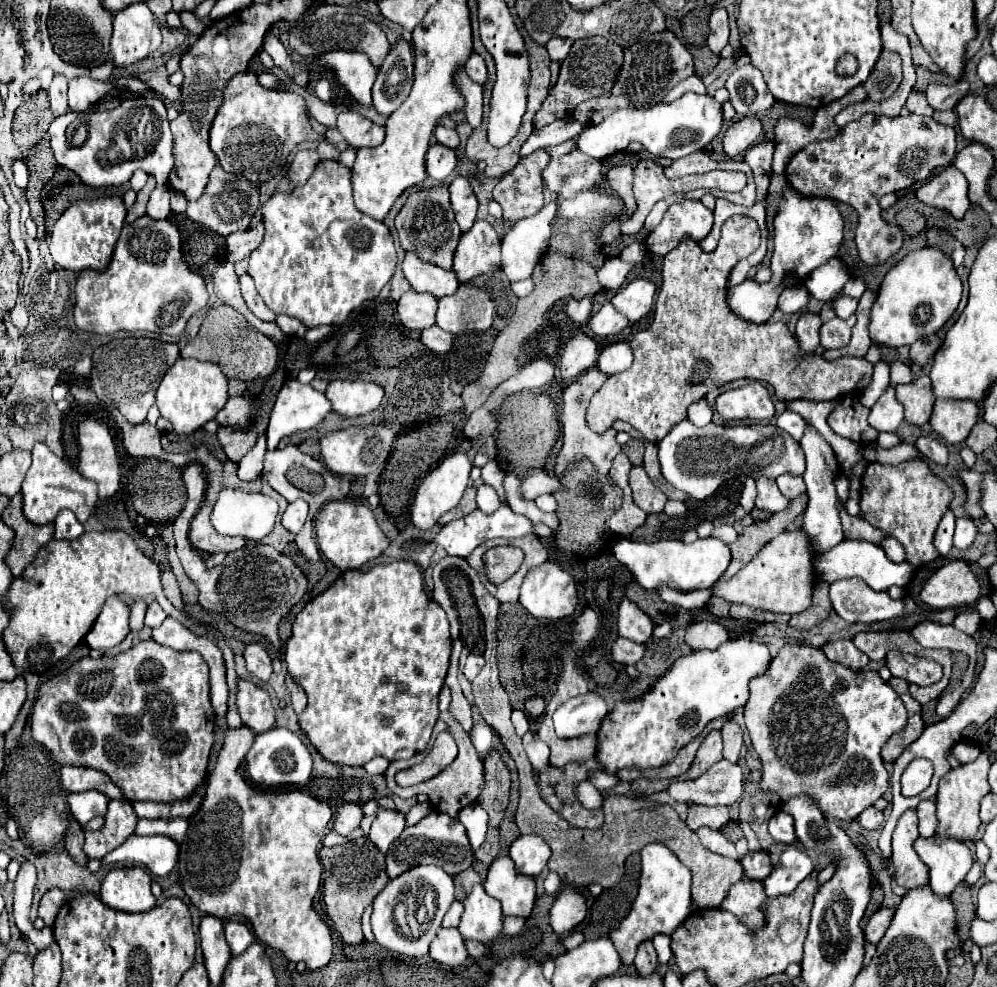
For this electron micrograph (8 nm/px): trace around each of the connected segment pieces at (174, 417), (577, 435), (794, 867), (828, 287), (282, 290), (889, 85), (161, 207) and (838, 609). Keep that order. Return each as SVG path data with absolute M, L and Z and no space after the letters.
M177 359L177 363L165 373L159 389L155 393L155 405L161 411L177 435L191 435L207 421L215 419L215 415L225 407L227 395L227 377L221 373L219 365L205 363L197 359Z
M591 367L589 371L585 371L579 381L571 383L569 387L563 389L561 393L561 401L559 401L559 421L561 421L561 433L563 433L563 445L557 453L557 459L555 459L555 467L553 467L553 475L559 479L561 473L565 475L569 465L573 465L575 461L589 461L591 467L601 475L605 477L611 469L611 463L615 459L617 453L621 453L621 445L617 445L615 441L615 433L593 433L587 425L587 419L585 419L585 413L587 413L587 407L589 407L589 401L593 397L593 393L605 383L607 375L599 369L599 367Z
M789 847L781 855L781 865L775 867L773 873L763 881L765 893L769 897L789 895L811 871L813 871L811 857L803 849Z
M833 257L805 279L805 287L815 299L829 301L829 297L833 297L833 293L837 293L837 289L841 289L841 285L845 285L847 281L849 281L849 273L845 263Z
M321 161L313 173L313 177L307 181L307 185L303 185L301 189L295 189L293 193L279 193L279 195L273 195L265 207L263 207L263 219L265 219L265 241L259 249L255 249L249 257L249 275L255 279L255 285L257 285L257 291L259 295L263 297L265 305L275 311L275 313L285 313L289 317L295 317L299 319L305 327L317 327L317 325L335 325L335 323L343 323L347 319L347 315L361 307L365 301L371 301L379 295L379 291L389 283L389 279L393 277L393 271L395 271L395 245L393 245L393 237L391 237L391 231L389 227L383 223L383 221L377 221L365 213L361 213L355 203L353 203L353 193L351 193L351 171L347 167L343 167L341 163L337 161Z
M883 51L863 87L867 91L867 99L881 101L887 99L899 87L899 83L901 83L901 57L897 53Z
M155 189L151 193L151 199L147 203L147 215L151 219L167 219L171 213L169 209L169 191L167 189Z
M835 581L829 589L835 613L847 623L877 623L905 615L903 589L889 587L887 593L877 593L867 585L861 585L861 581Z

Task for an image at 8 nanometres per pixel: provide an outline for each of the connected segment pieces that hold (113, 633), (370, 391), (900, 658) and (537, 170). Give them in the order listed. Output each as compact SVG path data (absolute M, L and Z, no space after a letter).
M109 597L91 631L85 635L85 645L99 651L109 651L111 647L119 645L129 633L127 619L129 607L119 597Z
M331 381L325 395L329 397L333 411L343 417L359 417L375 411L385 397L385 391L377 383L355 381Z
M889 651L885 661L895 677L901 677L907 683L915 683L915 685L933 685L943 675L943 667L939 663L909 653Z
M543 149L523 157L517 167L495 185L493 197L503 207L503 217L517 221L535 215L543 207L543 169L551 155Z

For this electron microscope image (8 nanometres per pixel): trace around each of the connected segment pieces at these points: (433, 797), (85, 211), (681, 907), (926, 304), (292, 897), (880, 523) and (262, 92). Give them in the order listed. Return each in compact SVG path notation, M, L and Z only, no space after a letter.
M449 711L439 715L439 719L437 719L437 723L435 723L435 729L433 729L433 737L437 737L441 731L449 731L449 733L455 737L455 743L457 743L457 747L459 747L459 755L457 755L457 759L453 761L453 765L449 765L449 769L443 769L437 777L433 777L433 779L429 779L429 781L425 781L425 783L419 783L419 785L413 785L413 787L399 787L397 781L395 781L397 771L409 769L411 765L419 763L419 761L425 757L425 751L423 751L423 753L415 755L415 757L409 759L409 761L393 761L393 763L389 763L389 767L387 767L387 771L385 771L385 779L387 779L387 787L389 787L395 795L399 795L399 797L403 797L403 799L409 799L409 797L415 797L415 795L419 795L419 793L427 793L431 805L433 805L437 811L447 813L447 815L451 815L451 817L457 817L457 815L461 813L461 809L465 809L467 805L473 805L473 803L479 799L479 795L481 795L481 791L483 791L483 787L485 787L485 771L483 771L483 761L479 759L479 755L477 755L477 751L475 751L475 747L473 747L473 743L471 743L471 739L469 739L469 735L461 729L461 725L457 723L457 719L455 719Z
M99 197L99 199L81 199L71 203L63 215L57 219L51 231L49 251L57 265L69 271L97 269L103 271L111 259L115 243L125 223L125 203L121 197Z
M649 843L641 849L641 877L639 893L621 925L611 931L611 941L619 951L623 963L631 965L637 953L637 947L643 941L651 941L657 933L671 935L691 913L691 871L661 843Z
M923 247L905 255L883 279L877 301L869 317L869 337L877 345L903 347L915 343L919 337L937 333L961 299L961 279L953 267L951 257L947 257L937 247Z
M247 725L237 729L227 727L225 731L225 741L219 751L217 765L207 779L205 799L201 809L191 817L189 831L181 843L177 865L181 873L181 885L191 903L203 915L213 915L219 919L243 915L249 919L255 937L267 943L271 949L283 953L287 961L305 961L307 969L311 971L323 969L331 961L333 943L329 927L313 909L313 899L322 882L323 867L317 851L321 837L325 835L325 827L331 819L331 809L327 803L321 803L303 791L265 793L251 787L237 771L245 753L253 745L253 737L255 733Z
M909 459L895 467L875 461L865 467L861 477L861 515L885 537L895 537L905 549L905 559L915 567L939 557L933 547L933 533L951 501L951 487L937 477L923 459Z
M245 71L233 77L233 81L225 87L221 109L211 125L209 145L227 173L241 173L253 183L263 183L285 167L287 155L295 145L321 141L325 131L327 129L309 115L301 95L265 89L259 83L257 73Z

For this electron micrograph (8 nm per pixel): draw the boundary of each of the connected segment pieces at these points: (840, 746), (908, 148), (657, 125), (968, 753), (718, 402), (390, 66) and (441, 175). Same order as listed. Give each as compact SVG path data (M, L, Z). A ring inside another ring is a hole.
M785 645L779 655L771 661L769 669L755 677L749 685L751 689L751 697L745 705L745 725L749 729L749 735L751 735L751 741L753 741L753 747L763 763L763 775L761 775L761 781L759 781L759 789L761 791L771 791L775 795L779 795L779 799L783 803L787 803L791 797L797 797L797 795L807 795L807 797L813 797L817 807L821 809L821 813L825 817L835 817L839 821L851 821L855 819L863 809L871 807L877 799L883 797L883 793L887 791L889 787L889 773L883 765L883 759L881 759L881 747L897 733L901 731L905 725L907 725L907 711L905 711L905 705L901 701L901 697L893 691L893 687L881 679L881 675L877 671L855 671L851 667L845 667L841 663L835 663L835 661L827 661L825 653L817 647L811 647L811 645Z
M863 115L857 121L847 123L841 127L841 133L835 139L817 141L795 153L785 169L787 183L797 189L803 197L829 197L839 203L847 203L859 213L859 225L855 231L855 243L859 251L859 259L865 265L881 265L889 257L893 257L901 249L901 229L887 225L881 219L881 207L879 199L885 193L895 193L899 189L907 189L913 183L925 181L933 171L947 167L953 163L955 157L955 129L937 123L933 117L921 117L921 115L899 115L895 119L881 117L881 115Z
M685 93L673 103L657 103L649 109L619 109L599 125L585 127L575 139L575 149L601 161L617 151L625 151L631 141L637 141L655 157L679 159L703 149L721 131L721 127L723 111L711 95Z
M961 741L961 743L957 743L957 745L953 747L953 757L955 757L959 763L971 763L971 761L977 759L979 753L981 753L981 751L979 751L977 743L973 743L973 741Z
M751 383L747 387L733 391L723 391L715 399L715 411L727 421L751 419L751 421L769 423L775 417L771 395L767 387L761 383Z
M399 37L391 45L389 55L377 71L377 81L373 85L373 107L379 115L389 115L401 107L413 85L413 63L415 49L405 37Z
M431 145L427 153L427 173L433 179L443 181L453 173L457 165L457 155L453 149L447 149L443 145Z

